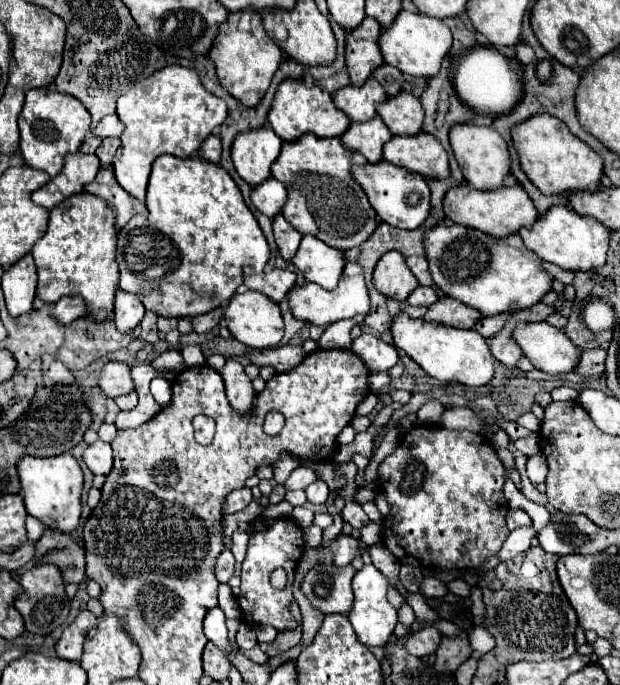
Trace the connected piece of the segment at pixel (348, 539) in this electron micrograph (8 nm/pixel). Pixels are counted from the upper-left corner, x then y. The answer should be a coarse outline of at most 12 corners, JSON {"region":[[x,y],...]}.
{"region":[[337,535],[329,545],[333,565],[351,563],[359,547],[351,535]]}

